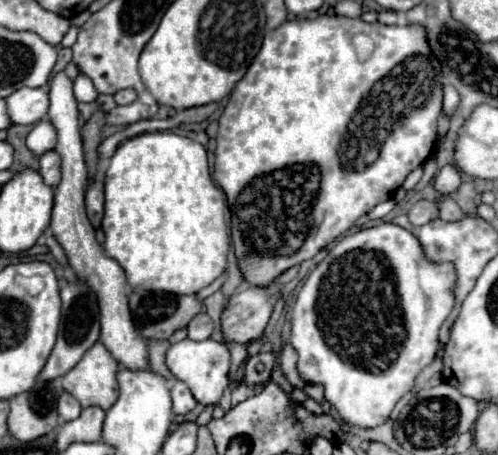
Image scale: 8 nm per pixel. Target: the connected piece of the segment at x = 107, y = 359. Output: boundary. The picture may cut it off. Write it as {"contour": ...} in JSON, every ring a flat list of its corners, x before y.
{"contour":[[98,341,90,351,86,351,78,365,62,377,62,387,74,395,82,407,98,405,106,411,118,399,118,369,118,361]]}

